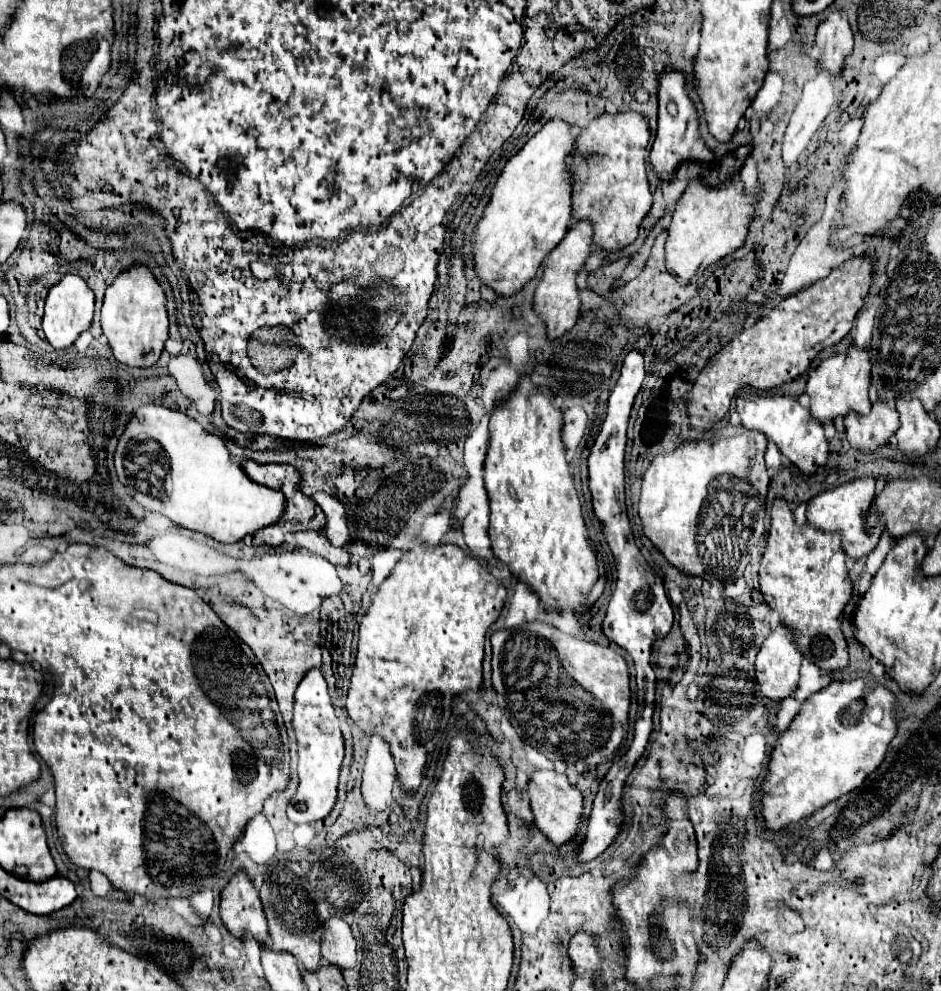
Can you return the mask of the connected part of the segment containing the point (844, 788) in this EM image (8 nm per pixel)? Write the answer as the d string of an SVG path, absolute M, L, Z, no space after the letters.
M873 679L831 681L821 691L807 697L789 729L777 739L771 751L767 775L761 783L761 815L765 827L769 831L783 831L861 785L865 777L881 765L891 739L897 735L899 719L895 707L895 695Z

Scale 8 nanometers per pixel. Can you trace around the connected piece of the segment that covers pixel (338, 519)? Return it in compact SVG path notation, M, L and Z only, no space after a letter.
M315 493L313 501L323 509L327 523L325 523L325 537L331 541L331 545L335 547L345 547L347 543L351 543L351 535L349 535L349 527L347 527L347 513L345 507L339 499L327 495L327 493Z

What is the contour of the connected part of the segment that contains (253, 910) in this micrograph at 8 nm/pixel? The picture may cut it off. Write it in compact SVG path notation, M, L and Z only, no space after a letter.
M239 871L221 893L221 919L233 937L243 939L243 935L249 935L259 945L267 945L267 919L259 895L243 871Z

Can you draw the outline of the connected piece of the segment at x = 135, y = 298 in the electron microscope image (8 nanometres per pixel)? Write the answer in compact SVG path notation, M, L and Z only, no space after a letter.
M131 267L115 277L105 291L101 307L101 329L109 341L113 357L129 367L151 367L159 361L163 345L169 337L165 291L147 267Z

